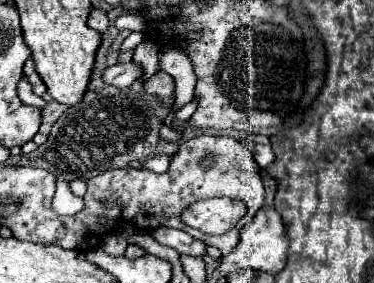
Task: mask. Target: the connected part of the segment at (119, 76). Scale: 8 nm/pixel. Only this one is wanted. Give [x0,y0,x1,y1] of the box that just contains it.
[102,61,142,89]

